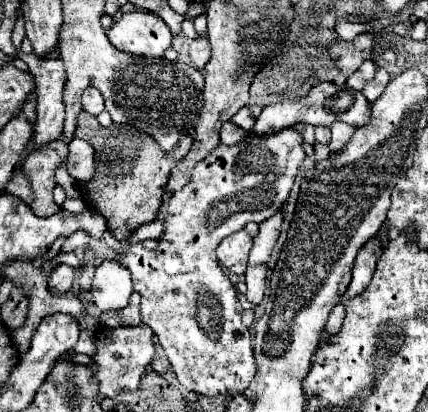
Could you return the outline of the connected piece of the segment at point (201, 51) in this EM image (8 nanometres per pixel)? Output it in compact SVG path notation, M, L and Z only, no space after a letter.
M205 36L197 38L191 42L191 48L189 48L189 54L191 54L191 62L195 68L203 68L207 64L207 60L211 58L211 46L209 46L209 40Z

